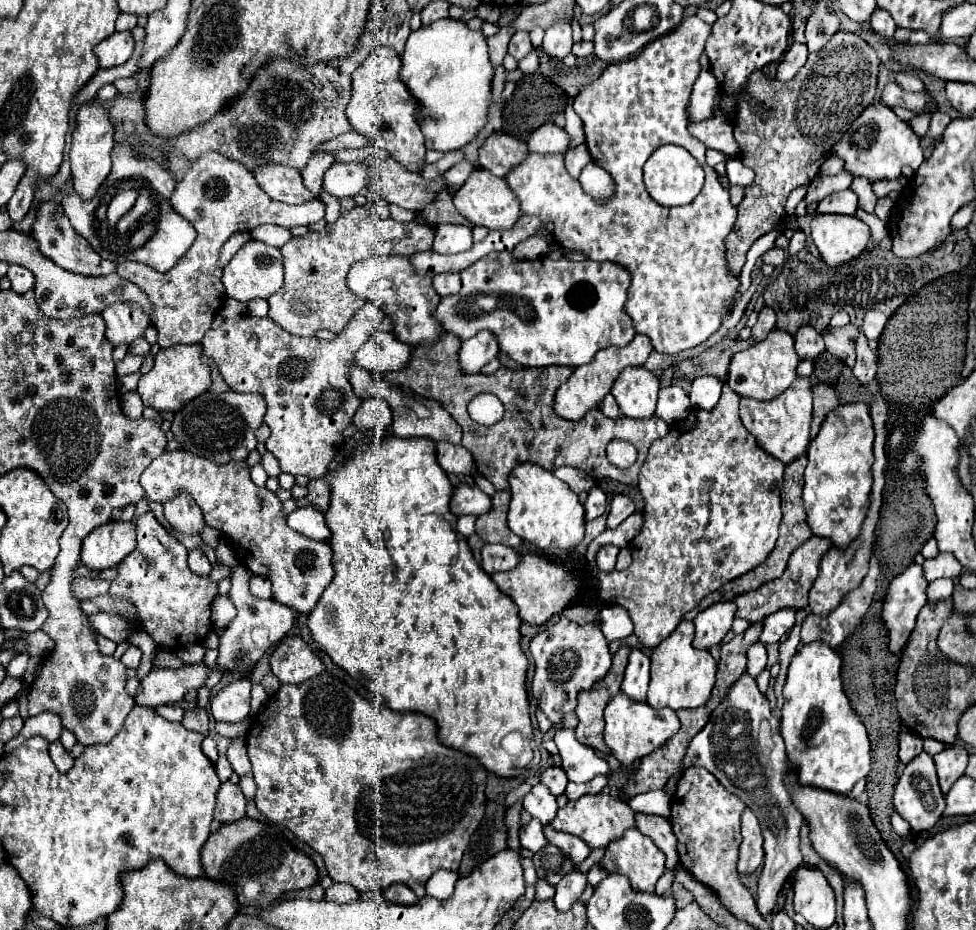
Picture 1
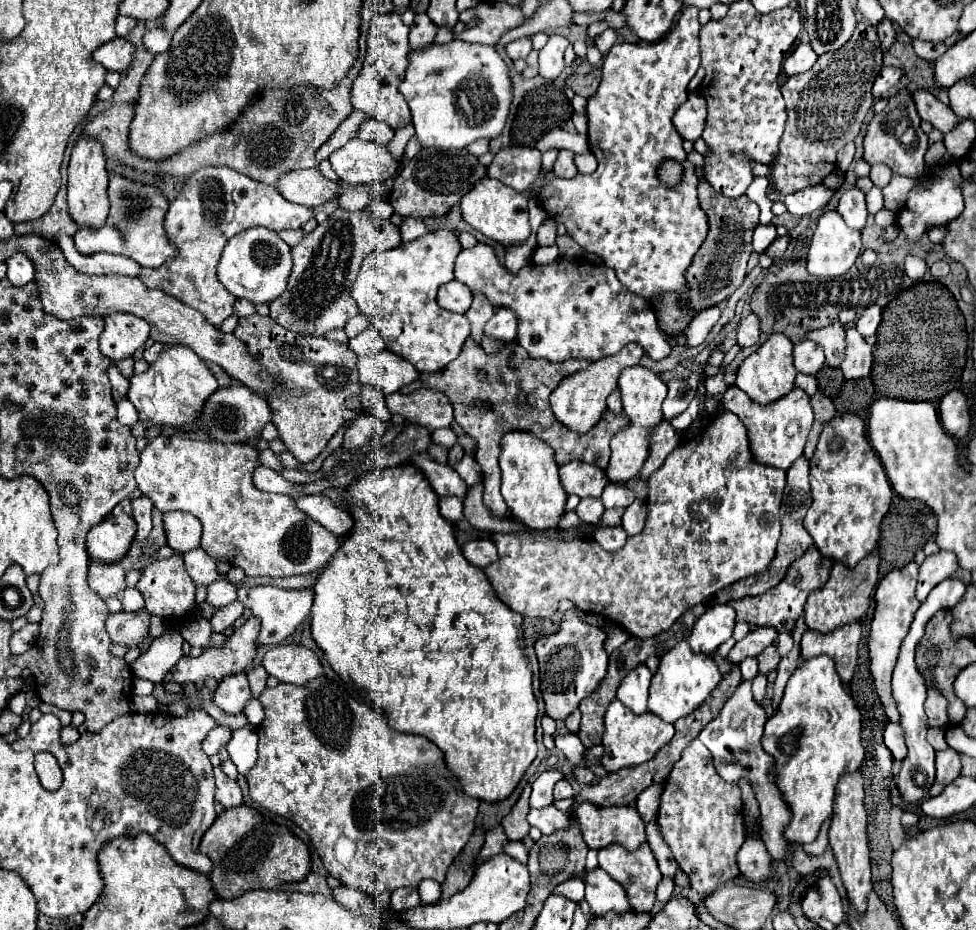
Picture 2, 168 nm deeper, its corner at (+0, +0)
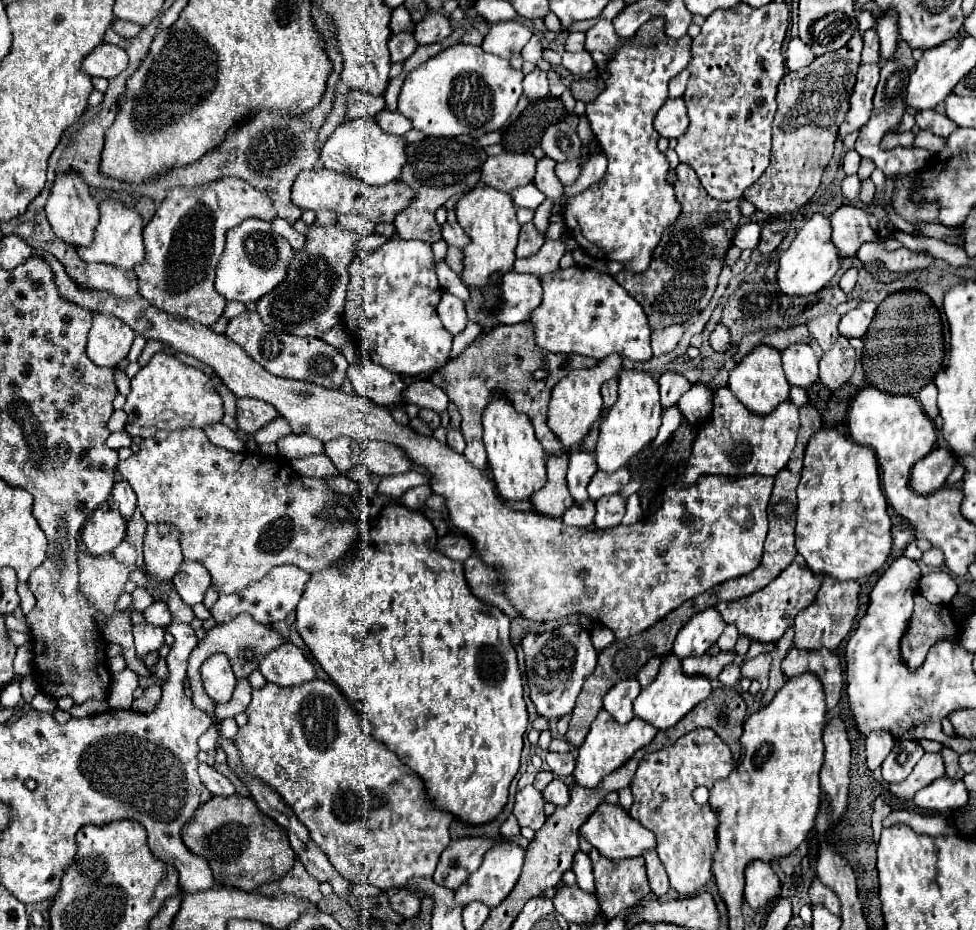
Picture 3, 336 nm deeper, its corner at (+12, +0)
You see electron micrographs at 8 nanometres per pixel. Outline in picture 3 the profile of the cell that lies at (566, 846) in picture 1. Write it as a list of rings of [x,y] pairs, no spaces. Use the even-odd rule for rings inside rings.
[[[532,784],[518,790],[516,804],[514,804],[514,816],[520,826],[530,826],[532,830],[540,830],[546,820],[542,792],[536,790]]]

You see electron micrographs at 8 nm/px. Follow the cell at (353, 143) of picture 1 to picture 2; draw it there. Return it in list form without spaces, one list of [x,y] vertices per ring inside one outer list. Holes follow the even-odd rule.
[[[366,120],[364,124],[360,124],[356,138],[358,140],[366,140],[366,142],[380,142],[380,144],[388,144],[392,140],[394,132],[388,124],[382,124],[380,120]]]

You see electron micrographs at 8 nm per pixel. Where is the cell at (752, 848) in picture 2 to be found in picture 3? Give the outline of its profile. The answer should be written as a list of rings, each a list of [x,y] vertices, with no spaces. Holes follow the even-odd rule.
[[[752,862],[746,868],[746,890],[744,898],[752,910],[772,906],[782,894],[782,882],[766,862]]]

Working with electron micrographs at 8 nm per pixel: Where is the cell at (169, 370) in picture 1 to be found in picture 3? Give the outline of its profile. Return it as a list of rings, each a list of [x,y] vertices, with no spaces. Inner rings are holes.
[[[158,352],[132,378],[132,392],[126,398],[124,412],[128,414],[126,434],[132,438],[150,438],[158,430],[212,426],[222,420],[224,406],[212,380],[204,372],[186,366],[172,354]]]

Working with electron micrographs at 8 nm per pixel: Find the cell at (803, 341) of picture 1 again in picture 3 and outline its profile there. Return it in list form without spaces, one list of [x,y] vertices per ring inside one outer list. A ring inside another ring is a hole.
[[[794,344],[782,352],[786,380],[792,386],[808,390],[818,380],[818,358],[808,344]]]

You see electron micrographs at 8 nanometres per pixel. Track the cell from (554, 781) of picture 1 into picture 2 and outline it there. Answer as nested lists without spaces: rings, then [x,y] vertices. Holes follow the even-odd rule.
[[[562,778],[560,782],[556,782],[556,786],[554,786],[554,800],[572,798],[572,796],[574,796],[574,788],[572,788],[572,784],[566,778]]]

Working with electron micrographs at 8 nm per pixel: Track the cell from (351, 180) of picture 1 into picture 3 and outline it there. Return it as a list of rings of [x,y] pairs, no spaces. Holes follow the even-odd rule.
[[[360,116],[350,122],[342,122],[320,150],[324,168],[344,172],[360,178],[372,186],[382,186],[398,180],[402,166],[406,164],[406,140],[402,136],[386,134],[378,128],[374,116]]]

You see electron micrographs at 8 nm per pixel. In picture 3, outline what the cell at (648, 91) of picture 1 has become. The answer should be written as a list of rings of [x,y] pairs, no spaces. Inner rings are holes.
[[[652,18],[636,36],[636,44],[622,46],[610,60],[606,90],[586,106],[592,132],[608,156],[604,178],[566,204],[566,226],[580,248],[598,260],[616,260],[632,272],[650,266],[652,250],[662,232],[678,214],[674,188],[666,182],[668,160],[658,152],[658,132],[652,126],[656,112],[668,100],[668,82],[690,62],[690,36],[680,40],[664,34],[664,20]]]

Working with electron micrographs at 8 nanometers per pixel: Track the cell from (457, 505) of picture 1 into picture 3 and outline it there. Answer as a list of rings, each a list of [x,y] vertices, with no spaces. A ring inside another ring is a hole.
[[[363,442],[361,462],[368,466],[372,474],[390,476],[408,472],[412,462],[406,458],[408,456],[390,442]]]

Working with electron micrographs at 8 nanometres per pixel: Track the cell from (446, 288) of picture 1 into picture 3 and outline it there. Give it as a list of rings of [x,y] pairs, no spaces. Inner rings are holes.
[[[444,292],[442,300],[438,304],[438,316],[440,316],[444,328],[448,328],[452,336],[458,336],[468,324],[464,302],[450,292]]]

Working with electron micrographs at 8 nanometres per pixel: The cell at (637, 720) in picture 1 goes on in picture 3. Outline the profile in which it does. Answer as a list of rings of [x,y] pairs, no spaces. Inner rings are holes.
[[[602,710],[602,712],[596,716],[596,720],[592,722],[590,732],[588,732],[588,736],[584,738],[582,746],[578,748],[576,768],[574,768],[574,772],[572,772],[574,784],[578,784],[578,786],[598,786],[600,780],[602,780],[606,774],[618,770],[618,768],[620,768],[622,764],[626,764],[640,748],[648,746],[656,734],[658,734],[658,730],[656,730],[652,724],[648,724],[648,722],[644,722],[644,720],[640,720],[640,718],[634,718],[634,720],[630,720],[628,724],[622,726],[622,724],[618,724],[610,714],[606,714],[606,710]]]

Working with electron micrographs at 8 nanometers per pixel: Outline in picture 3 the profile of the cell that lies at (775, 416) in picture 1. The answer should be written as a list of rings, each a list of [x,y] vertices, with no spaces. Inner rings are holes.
[[[722,386],[714,392],[712,412],[698,430],[692,454],[680,474],[680,486],[688,488],[704,474],[726,478],[740,478],[748,474],[776,476],[790,460],[798,428],[798,408],[792,402],[782,402],[772,414],[758,416],[752,414],[726,386]]]

